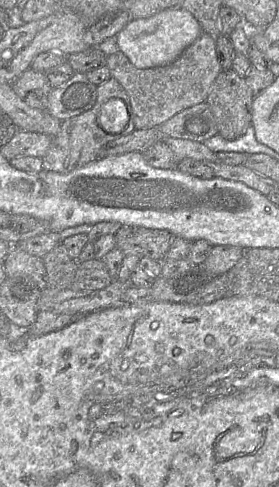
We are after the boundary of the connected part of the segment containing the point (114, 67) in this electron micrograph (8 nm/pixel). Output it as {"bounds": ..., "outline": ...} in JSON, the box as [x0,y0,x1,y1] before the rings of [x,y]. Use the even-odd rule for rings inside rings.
{"bounds":[106,33,222,130],"outline":[[[202,33],[174,62],[156,68],[138,69],[120,50],[108,55],[106,66],[129,97],[136,130],[158,128],[177,113],[207,101],[210,89],[222,71],[215,40]]]}

